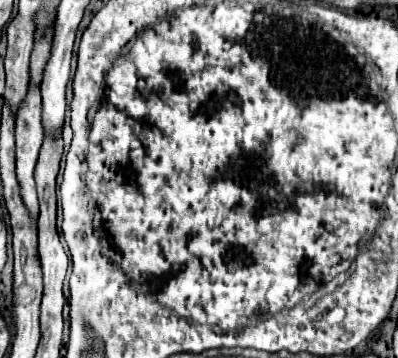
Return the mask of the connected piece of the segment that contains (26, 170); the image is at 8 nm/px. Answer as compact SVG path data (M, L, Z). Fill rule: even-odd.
M28 90L26 100L16 116L16 178L20 182L22 202L32 218L38 216L38 194L34 182L34 166L38 162L38 150L42 146L42 122L40 122L42 100L40 92Z

